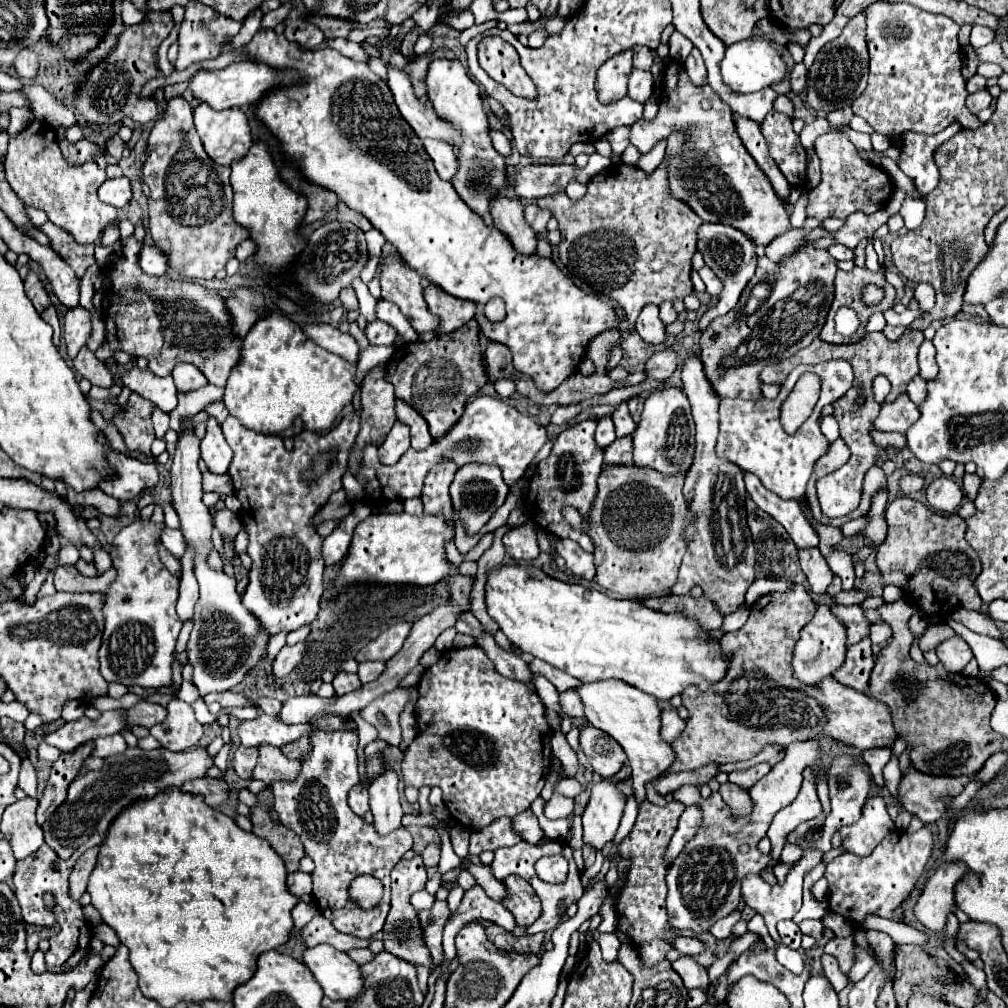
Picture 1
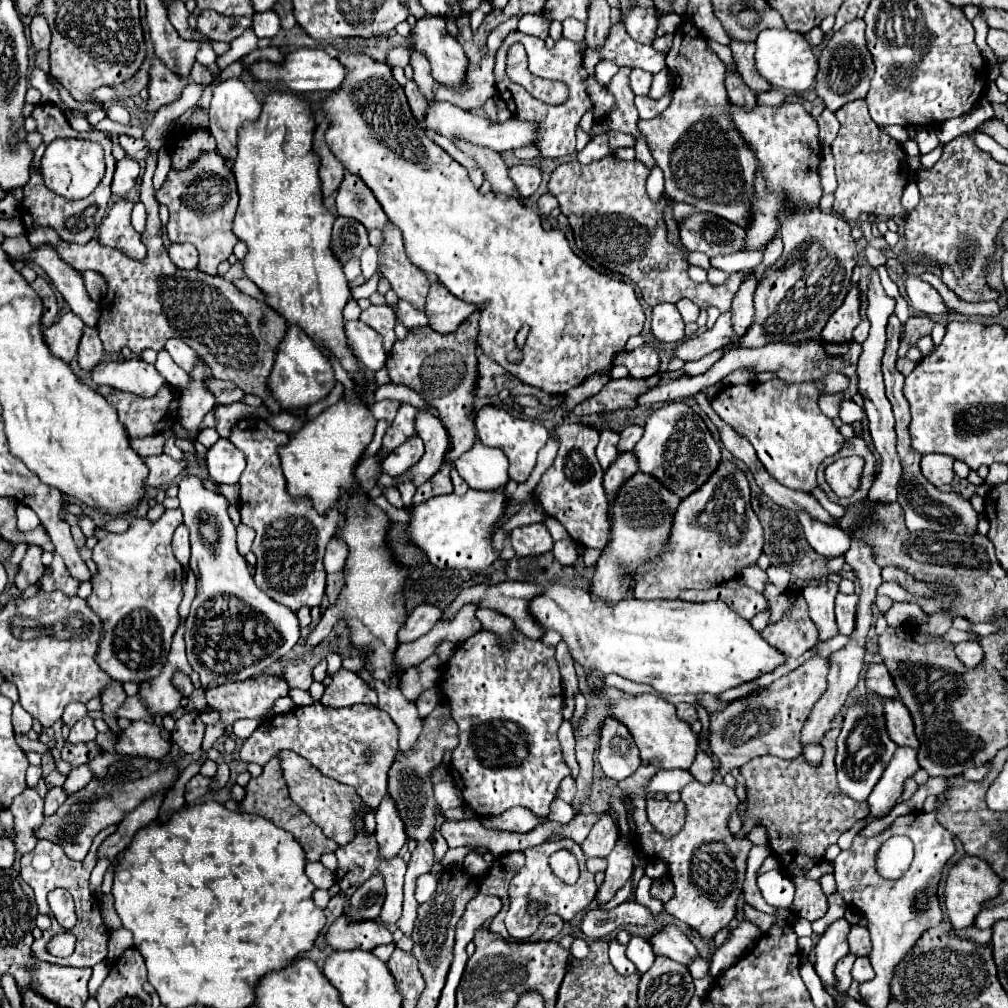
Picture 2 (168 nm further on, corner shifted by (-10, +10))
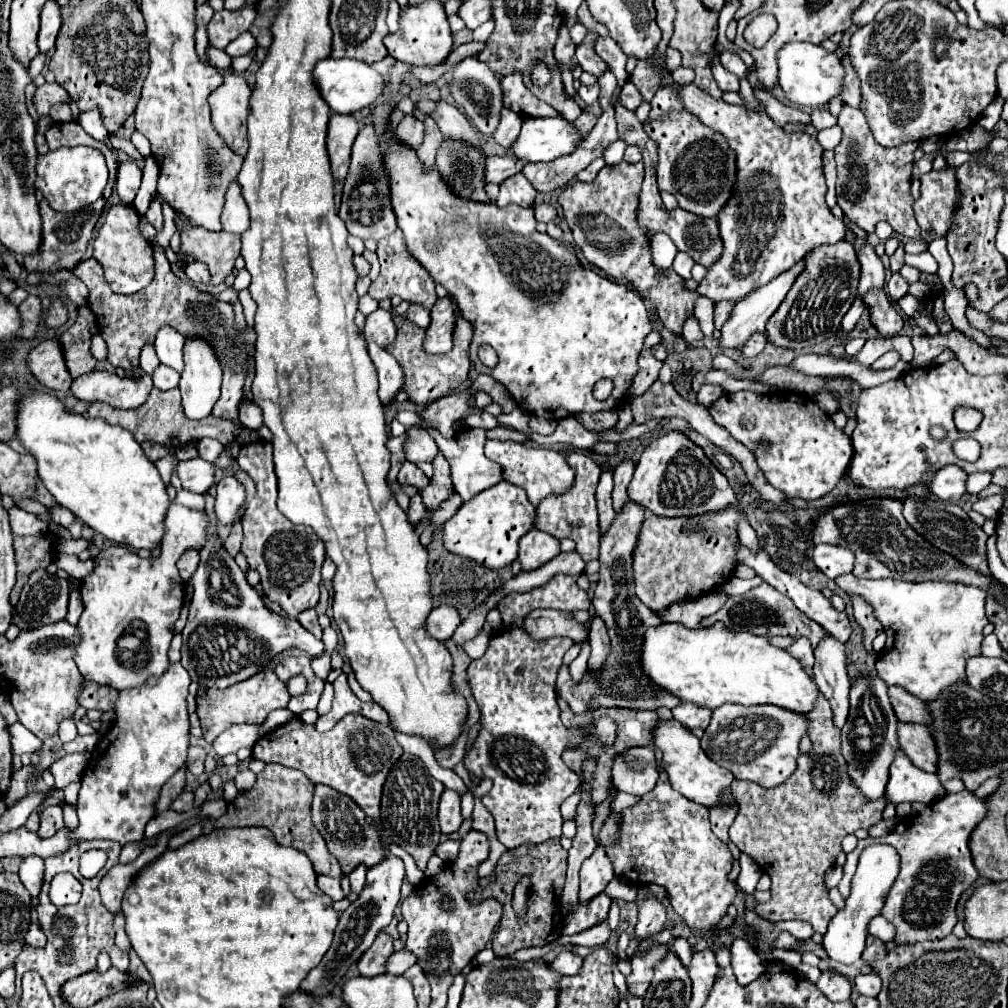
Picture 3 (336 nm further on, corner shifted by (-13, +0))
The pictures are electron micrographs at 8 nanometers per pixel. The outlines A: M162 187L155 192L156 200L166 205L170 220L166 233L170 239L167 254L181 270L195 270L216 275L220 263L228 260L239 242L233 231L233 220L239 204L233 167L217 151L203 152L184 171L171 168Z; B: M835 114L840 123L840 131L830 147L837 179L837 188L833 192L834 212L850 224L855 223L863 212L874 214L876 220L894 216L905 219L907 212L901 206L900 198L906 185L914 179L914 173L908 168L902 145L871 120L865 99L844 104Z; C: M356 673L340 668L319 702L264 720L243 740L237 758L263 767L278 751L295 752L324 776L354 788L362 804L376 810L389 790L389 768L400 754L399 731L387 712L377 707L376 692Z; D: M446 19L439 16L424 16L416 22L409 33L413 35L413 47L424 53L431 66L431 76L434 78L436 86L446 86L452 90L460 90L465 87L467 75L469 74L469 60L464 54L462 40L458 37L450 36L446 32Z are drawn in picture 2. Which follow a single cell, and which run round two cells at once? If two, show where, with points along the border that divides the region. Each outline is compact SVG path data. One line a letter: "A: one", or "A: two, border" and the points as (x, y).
A: two, border (172, 243), (191, 243), (198, 255), (197, 268)
B: one
C: two, border (319, 701), (325, 706), (334, 707), (347, 706), (359, 702), (376, 705)
D: one

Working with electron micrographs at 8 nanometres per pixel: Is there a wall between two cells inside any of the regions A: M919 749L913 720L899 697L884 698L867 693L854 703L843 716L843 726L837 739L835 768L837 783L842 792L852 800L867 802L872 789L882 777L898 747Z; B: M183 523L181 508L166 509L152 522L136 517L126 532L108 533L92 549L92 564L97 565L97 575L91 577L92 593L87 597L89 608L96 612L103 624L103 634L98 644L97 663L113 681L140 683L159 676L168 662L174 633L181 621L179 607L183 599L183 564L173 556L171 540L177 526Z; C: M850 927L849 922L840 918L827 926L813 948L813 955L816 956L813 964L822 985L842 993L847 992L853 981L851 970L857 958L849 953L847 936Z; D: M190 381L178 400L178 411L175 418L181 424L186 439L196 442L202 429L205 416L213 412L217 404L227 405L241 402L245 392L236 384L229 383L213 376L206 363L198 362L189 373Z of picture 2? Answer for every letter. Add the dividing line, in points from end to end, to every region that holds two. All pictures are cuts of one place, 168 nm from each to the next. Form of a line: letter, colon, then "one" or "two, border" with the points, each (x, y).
A: two, border (881, 697), (880, 702), (887, 735), (898, 746)
B: one
C: two, border (849, 953), (846, 953), (835, 964), (834, 975), (837, 988)
D: two, border (212, 374), (205, 382), (205, 386), (217, 403)

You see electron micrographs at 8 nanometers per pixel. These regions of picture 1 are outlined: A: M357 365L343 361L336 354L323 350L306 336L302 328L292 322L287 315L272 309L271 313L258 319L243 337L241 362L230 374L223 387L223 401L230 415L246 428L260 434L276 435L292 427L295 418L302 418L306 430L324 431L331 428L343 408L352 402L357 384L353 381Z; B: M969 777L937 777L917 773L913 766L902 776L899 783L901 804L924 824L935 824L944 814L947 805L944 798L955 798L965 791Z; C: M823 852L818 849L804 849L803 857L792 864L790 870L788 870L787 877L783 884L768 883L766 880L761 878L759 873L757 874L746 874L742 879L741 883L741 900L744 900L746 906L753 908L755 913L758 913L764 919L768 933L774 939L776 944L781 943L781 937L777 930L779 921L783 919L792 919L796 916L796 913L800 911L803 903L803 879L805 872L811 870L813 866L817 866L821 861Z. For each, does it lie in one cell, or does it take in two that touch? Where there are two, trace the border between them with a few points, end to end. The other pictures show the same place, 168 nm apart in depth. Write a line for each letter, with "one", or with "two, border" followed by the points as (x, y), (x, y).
A: one
B: one
C: one

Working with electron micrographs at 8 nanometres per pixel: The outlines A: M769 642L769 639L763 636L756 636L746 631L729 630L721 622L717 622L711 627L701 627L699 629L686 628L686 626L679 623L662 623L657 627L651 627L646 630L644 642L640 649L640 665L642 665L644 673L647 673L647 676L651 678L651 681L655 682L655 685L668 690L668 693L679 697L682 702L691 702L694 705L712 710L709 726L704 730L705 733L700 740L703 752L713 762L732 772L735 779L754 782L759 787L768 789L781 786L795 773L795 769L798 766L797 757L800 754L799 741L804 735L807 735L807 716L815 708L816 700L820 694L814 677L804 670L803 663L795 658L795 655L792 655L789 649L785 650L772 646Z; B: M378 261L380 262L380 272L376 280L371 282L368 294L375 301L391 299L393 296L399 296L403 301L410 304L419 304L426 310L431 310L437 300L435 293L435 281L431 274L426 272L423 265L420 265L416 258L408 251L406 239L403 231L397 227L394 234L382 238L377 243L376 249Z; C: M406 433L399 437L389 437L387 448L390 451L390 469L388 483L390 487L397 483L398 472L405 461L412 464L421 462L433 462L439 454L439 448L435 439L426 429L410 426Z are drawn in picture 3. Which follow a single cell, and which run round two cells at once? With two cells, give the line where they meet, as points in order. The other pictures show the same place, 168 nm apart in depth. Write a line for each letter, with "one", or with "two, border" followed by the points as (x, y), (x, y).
A: two, border (712, 711), (727, 702), (743, 705), (769, 703), (806, 716)
B: one
C: two, border (407, 432), (407, 439), (404, 444), (406, 460)

